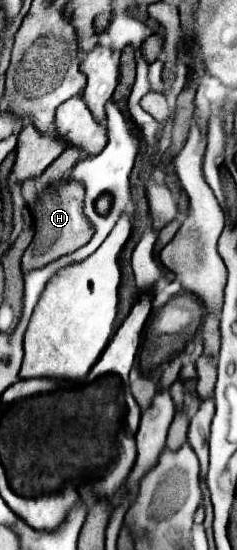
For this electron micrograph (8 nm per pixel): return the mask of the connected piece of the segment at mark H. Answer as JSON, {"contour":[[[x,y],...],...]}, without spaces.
{"contour":[[[65,179],[39,193],[39,199],[35,205],[35,231],[37,233],[21,257],[23,275],[33,269],[45,267],[47,263],[55,261],[57,257],[67,255],[73,249],[81,247],[85,241],[89,241],[89,237],[93,235],[93,225],[89,225],[89,221],[85,221],[85,217],[81,213],[81,201],[83,201],[81,187],[77,183],[69,183]]]}

